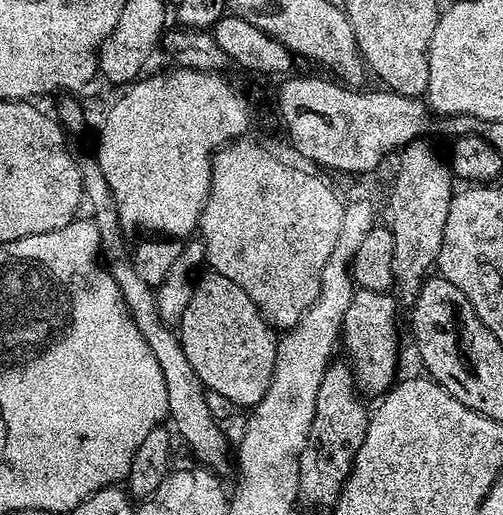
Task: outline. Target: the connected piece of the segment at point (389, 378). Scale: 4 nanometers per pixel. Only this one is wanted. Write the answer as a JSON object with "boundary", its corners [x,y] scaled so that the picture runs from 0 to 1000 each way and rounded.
{"boundary":[[[708,563],[700,569],[696,602],[688,602],[688,617],[680,639],[680,680],[688,693],[688,705],[700,718],[700,730],[708,738],[710,755],[718,763],[753,771],[789,744],[787,713],[795,707],[795,652],[787,647],[787,602],[791,590],[771,567],[728,567]]]}

